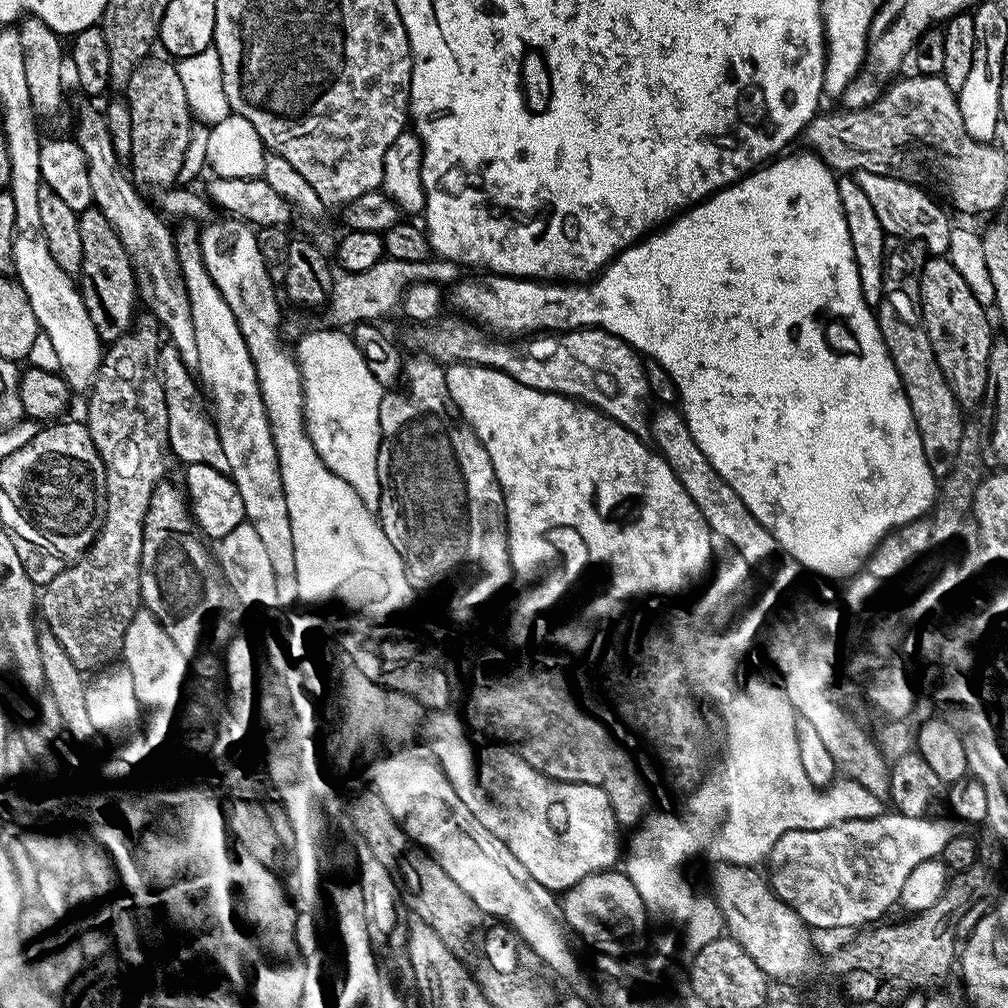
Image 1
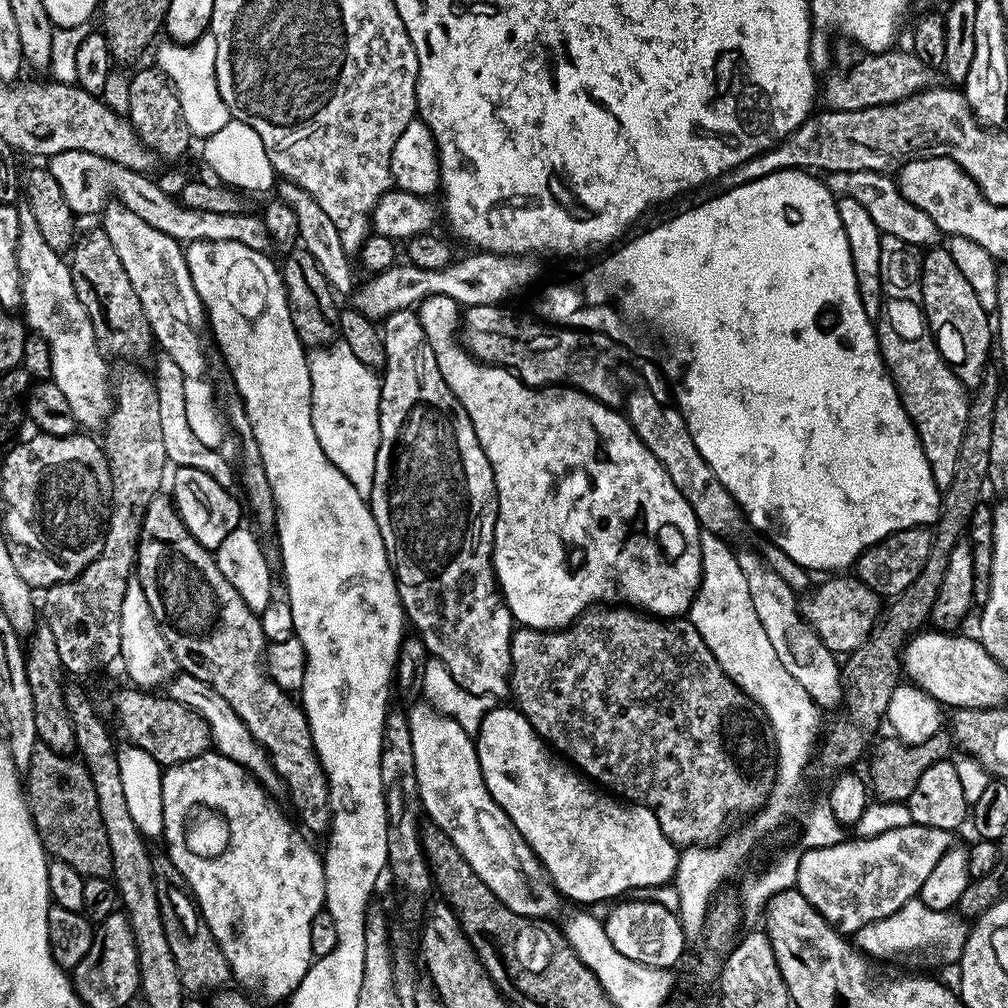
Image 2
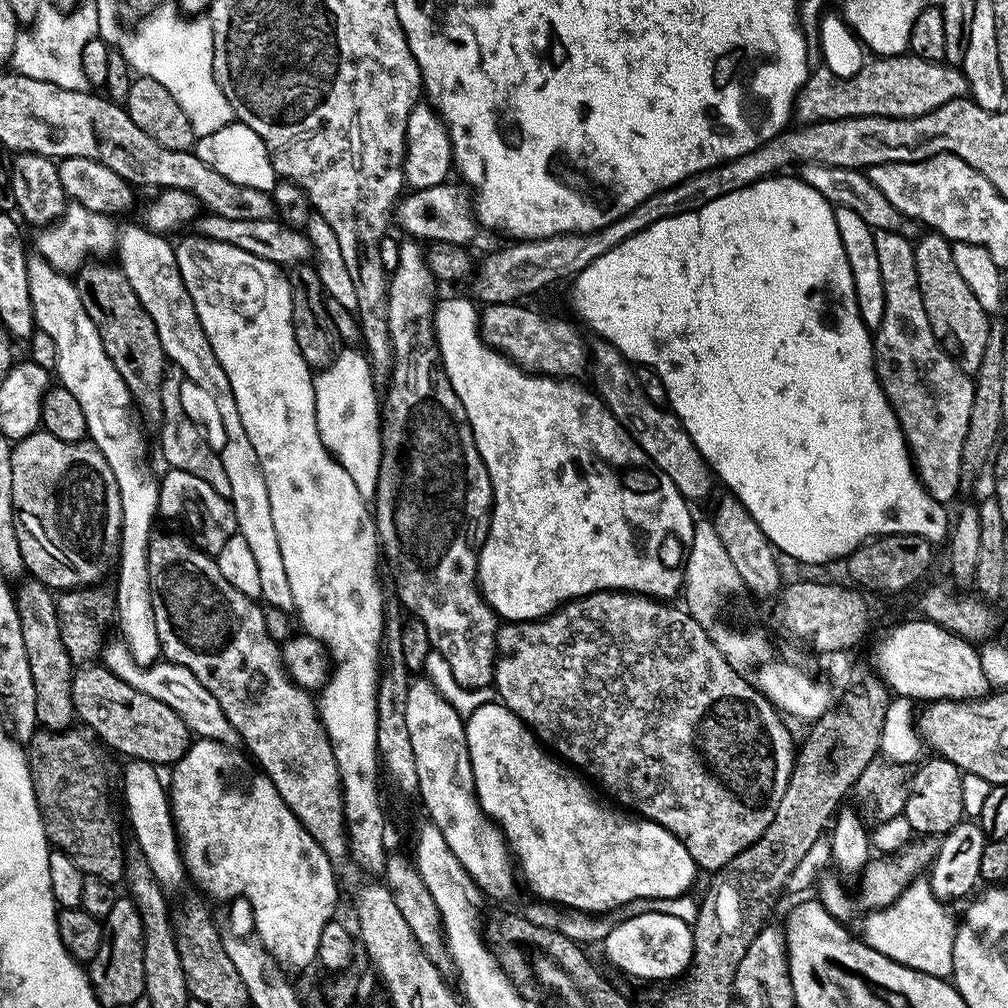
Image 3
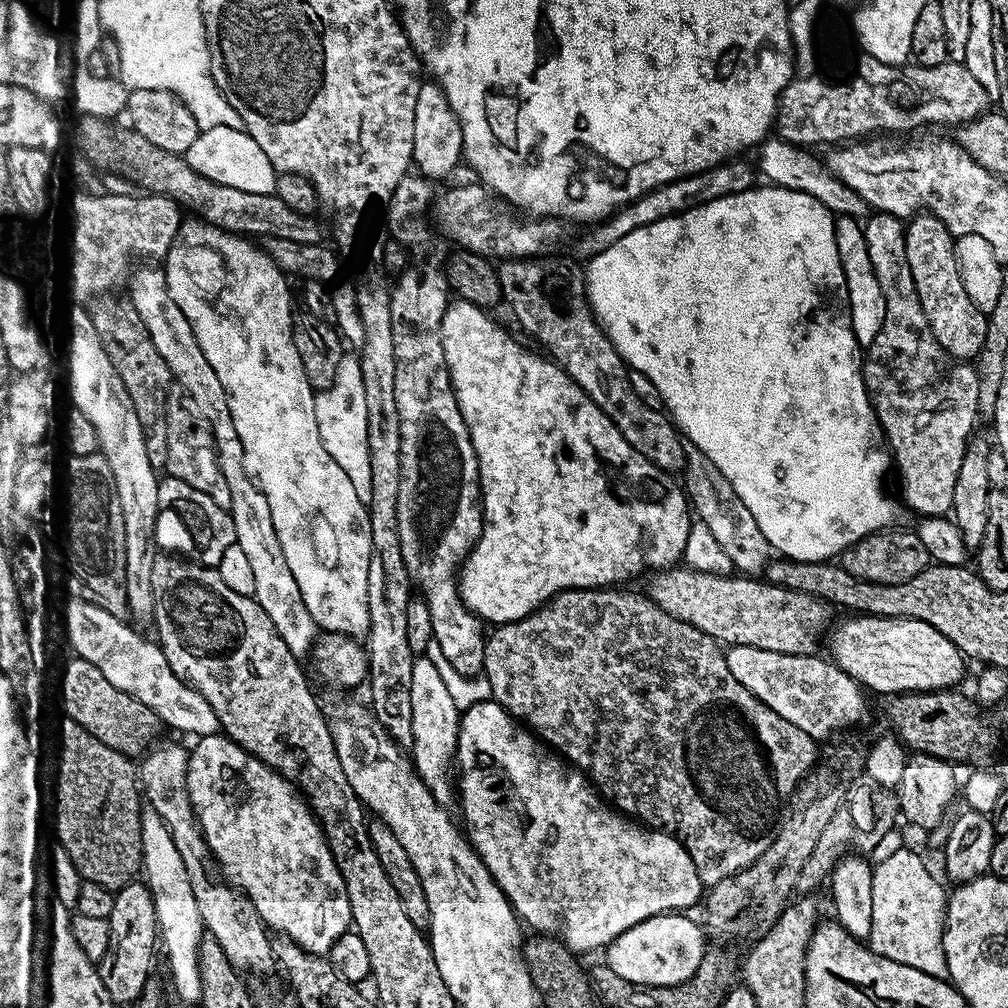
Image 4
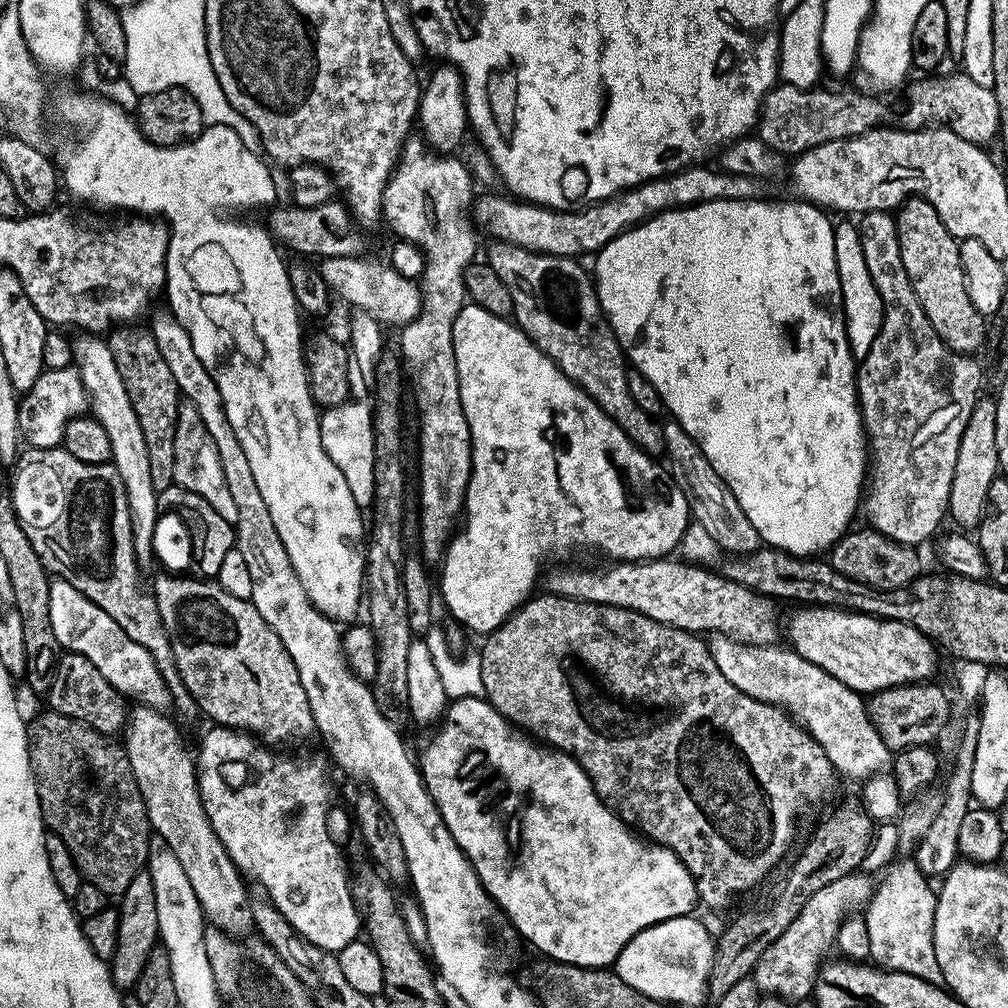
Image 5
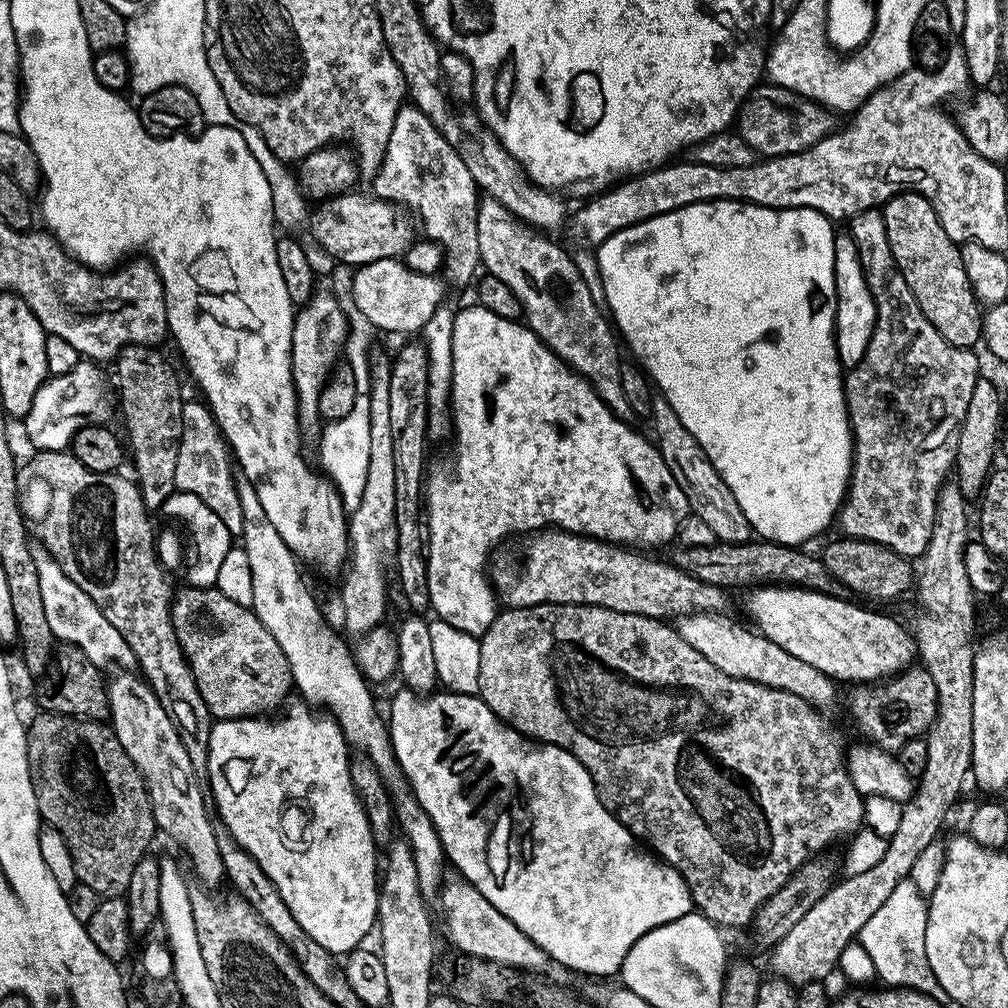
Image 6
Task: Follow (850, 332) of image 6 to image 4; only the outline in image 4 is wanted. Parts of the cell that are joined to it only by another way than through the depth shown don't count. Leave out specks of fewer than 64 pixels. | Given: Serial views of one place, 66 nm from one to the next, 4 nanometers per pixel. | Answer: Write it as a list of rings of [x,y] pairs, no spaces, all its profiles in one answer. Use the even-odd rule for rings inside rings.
[[[837,215],[835,221],[838,258],[846,274],[852,329],[856,335],[856,341],[861,346],[867,346],[874,342],[874,338],[878,338],[878,330],[882,330],[882,322],[886,318],[886,296],[882,276],[874,266],[874,262],[870,262],[870,250],[866,246],[863,223],[855,216]]]

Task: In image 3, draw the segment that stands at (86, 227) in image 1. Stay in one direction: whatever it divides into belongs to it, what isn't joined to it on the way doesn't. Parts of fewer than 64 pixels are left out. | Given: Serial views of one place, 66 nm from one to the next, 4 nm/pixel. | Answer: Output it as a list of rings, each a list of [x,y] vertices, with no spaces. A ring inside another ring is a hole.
[[[96,260],[79,269],[75,275],[74,283],[79,290],[82,304],[86,306],[86,314],[90,314],[90,318],[102,338],[102,346],[106,350],[110,362],[114,362],[114,370],[118,370],[118,374],[122,374],[122,382],[126,382],[135,407],[139,411],[141,408],[144,414],[145,421],[143,420],[143,423],[145,425],[147,425],[146,423],[153,424],[153,426],[163,424],[162,386],[166,375],[166,369],[164,369],[166,357],[162,350],[162,342],[158,338],[158,330],[154,326],[150,314],[146,314],[142,302],[138,301],[138,296],[135,294],[134,288],[130,286],[129,279],[126,278],[124,272],[117,265],[112,264],[110,266],[108,262]]]

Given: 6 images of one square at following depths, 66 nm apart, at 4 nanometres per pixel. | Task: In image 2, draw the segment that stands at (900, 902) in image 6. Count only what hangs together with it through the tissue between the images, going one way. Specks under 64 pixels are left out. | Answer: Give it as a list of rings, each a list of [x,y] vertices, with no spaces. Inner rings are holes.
[[[913,898],[907,900],[894,914],[860,927],[852,938],[856,947],[868,956],[916,952],[939,946],[944,950],[945,960],[954,964],[963,954],[970,932],[971,925],[957,913],[929,907],[920,898]]]

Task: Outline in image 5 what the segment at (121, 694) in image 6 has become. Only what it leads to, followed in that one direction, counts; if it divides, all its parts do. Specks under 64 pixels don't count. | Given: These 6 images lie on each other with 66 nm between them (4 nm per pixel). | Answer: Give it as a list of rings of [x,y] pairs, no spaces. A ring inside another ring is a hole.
[[[134,707],[127,713],[127,725],[122,732],[122,747],[130,758],[130,770],[134,770],[134,782],[138,782],[138,790],[146,802],[146,814],[153,833],[161,836],[163,847],[174,850],[174,858],[182,865],[182,871],[190,886],[194,886],[194,898],[198,898],[200,909],[204,911],[204,919],[213,928],[227,932],[230,936],[243,938],[253,931],[252,902],[246,892],[245,879],[237,871],[230,854],[222,846],[218,834],[210,826],[210,818],[206,818],[206,810],[202,806],[200,787],[196,781],[196,766],[193,753],[188,753],[180,732],[155,707]]]

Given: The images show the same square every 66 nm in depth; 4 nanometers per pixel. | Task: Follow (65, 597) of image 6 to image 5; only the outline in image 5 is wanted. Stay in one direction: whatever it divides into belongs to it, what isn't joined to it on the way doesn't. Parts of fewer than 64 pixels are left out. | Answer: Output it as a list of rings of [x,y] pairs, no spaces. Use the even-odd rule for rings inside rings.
[[[59,578],[51,581],[49,592],[50,626],[53,627],[54,636],[60,643],[61,649],[84,655],[98,668],[99,673],[106,678],[107,682],[110,682],[110,685],[123,693],[125,697],[144,695],[143,703],[145,705],[156,706],[159,705],[160,699],[168,696],[168,685],[160,676],[154,658],[150,658],[148,651],[142,646],[138,646],[138,642],[134,642],[134,638],[130,638],[126,634],[126,630],[122,630],[122,626],[118,626],[118,622],[114,622],[114,618],[110,618],[110,614],[106,614],[106,610],[94,606],[94,602],[90,602],[90,598],[86,598],[78,590],[74,590],[74,586],[70,586],[70,582]]]

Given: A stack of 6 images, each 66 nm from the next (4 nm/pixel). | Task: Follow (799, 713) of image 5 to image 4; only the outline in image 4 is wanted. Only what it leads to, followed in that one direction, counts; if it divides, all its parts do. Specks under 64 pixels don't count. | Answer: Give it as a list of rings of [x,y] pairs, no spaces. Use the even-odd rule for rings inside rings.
[[[737,644],[731,645],[724,652],[730,674],[734,674],[734,678],[738,678],[738,682],[742,682],[750,694],[770,706],[774,714],[786,718],[786,722],[810,734],[813,740],[823,742],[827,736],[832,736],[863,718],[865,693],[856,679],[843,672],[831,659],[819,660],[818,657],[816,654],[791,656]]]

